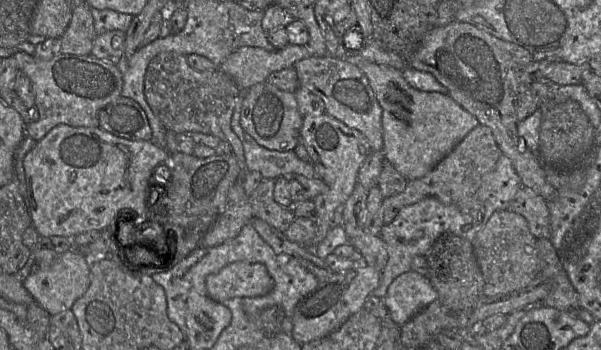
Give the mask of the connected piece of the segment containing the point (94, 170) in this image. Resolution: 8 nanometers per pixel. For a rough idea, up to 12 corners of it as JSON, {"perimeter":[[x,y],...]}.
{"perimeter":[[60,124],[23,160],[40,236],[160,222],[169,152]]}

